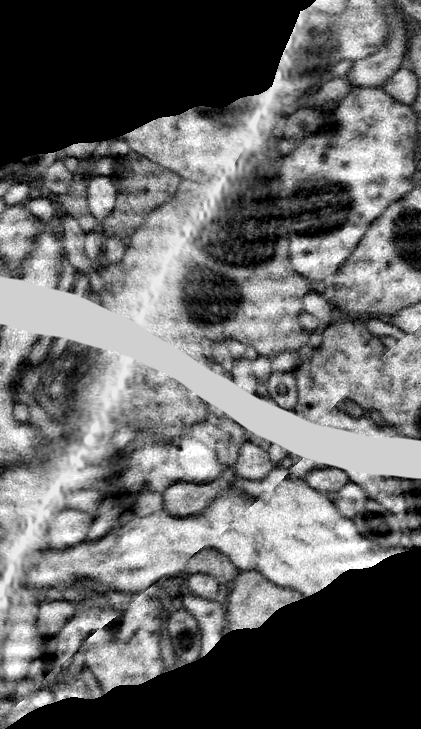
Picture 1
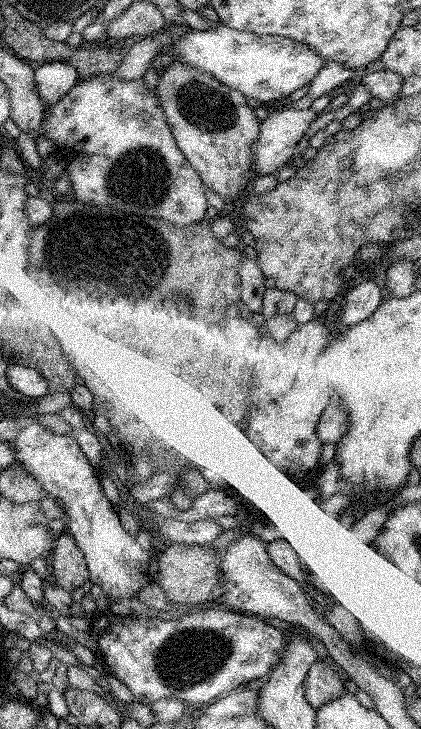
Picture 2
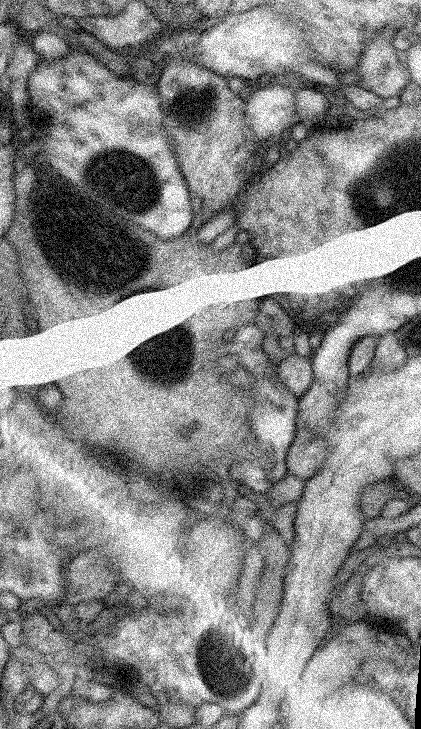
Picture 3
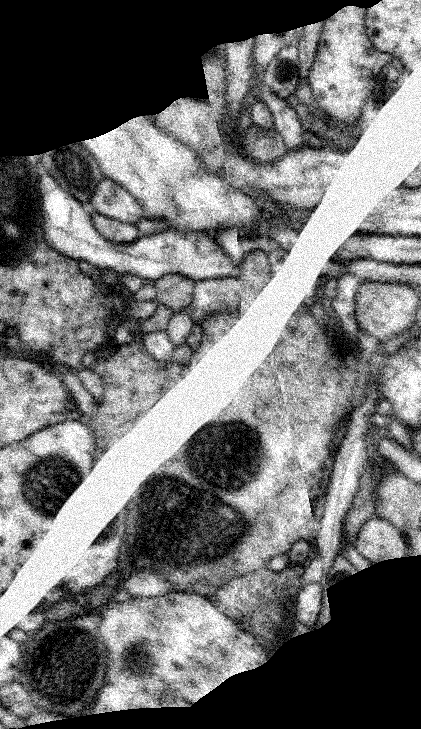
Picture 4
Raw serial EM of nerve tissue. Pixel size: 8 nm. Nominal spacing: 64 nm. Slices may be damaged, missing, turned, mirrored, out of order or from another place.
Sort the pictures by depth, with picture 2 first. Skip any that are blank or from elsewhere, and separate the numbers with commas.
2, 1, 3, 4

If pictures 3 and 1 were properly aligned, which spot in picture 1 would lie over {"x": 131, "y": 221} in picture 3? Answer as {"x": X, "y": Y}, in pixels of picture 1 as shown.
{"x": 283, "y": 234}

